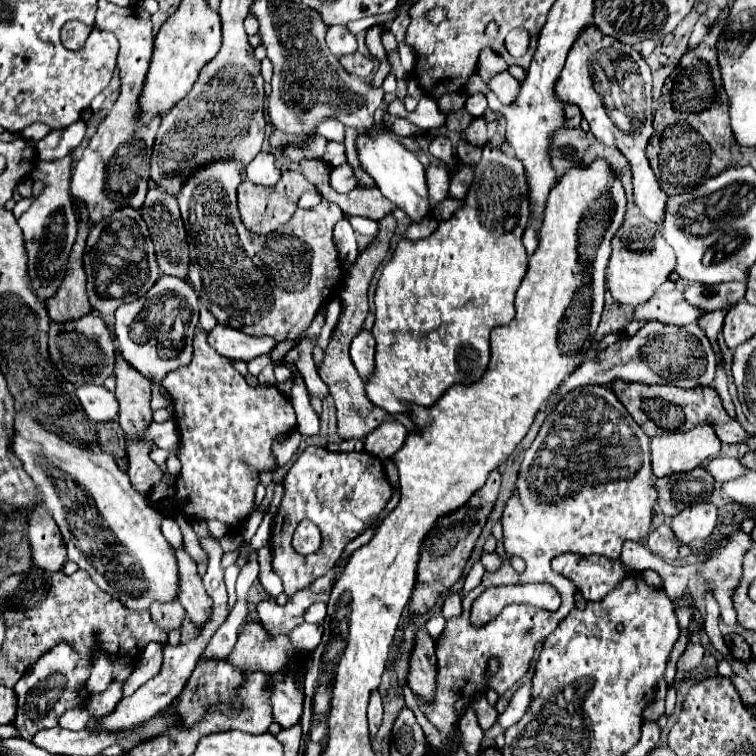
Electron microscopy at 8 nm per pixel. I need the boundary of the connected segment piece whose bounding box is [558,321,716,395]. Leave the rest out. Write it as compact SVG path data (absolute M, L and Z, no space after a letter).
M646 323L636 335L622 339L614 345L608 345L604 351L590 355L582 365L562 383L558 389L560 395L582 387L582 385L610 385L616 379L628 383L652 383L652 385L676 385L684 389L694 389L702 385L712 385L716 373L716 355L706 337L706 333L696 325L664 325L664 323Z

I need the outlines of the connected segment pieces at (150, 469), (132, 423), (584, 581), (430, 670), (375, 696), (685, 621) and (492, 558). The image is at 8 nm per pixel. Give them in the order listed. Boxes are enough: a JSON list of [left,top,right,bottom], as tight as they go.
[[126,439,164,495],[114,353,152,439],[552,553,628,601],[408,629,436,703],[368,691,382,739],[676,604,695,629],[480,553,502,571]]

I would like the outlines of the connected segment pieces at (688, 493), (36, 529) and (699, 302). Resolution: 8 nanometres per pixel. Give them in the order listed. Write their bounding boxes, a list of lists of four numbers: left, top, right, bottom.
[[654,467,716,517],[28,505,64,571],[684,281,746,319]]

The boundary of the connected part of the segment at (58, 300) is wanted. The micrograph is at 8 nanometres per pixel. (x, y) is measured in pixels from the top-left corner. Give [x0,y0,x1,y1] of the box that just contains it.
[46,213,92,323]

